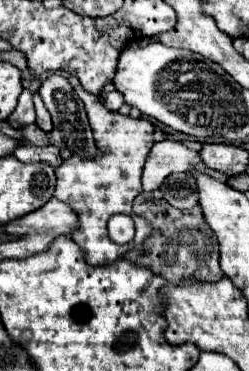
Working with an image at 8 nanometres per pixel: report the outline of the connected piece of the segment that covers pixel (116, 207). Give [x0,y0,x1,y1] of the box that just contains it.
[54,82,154,266]

